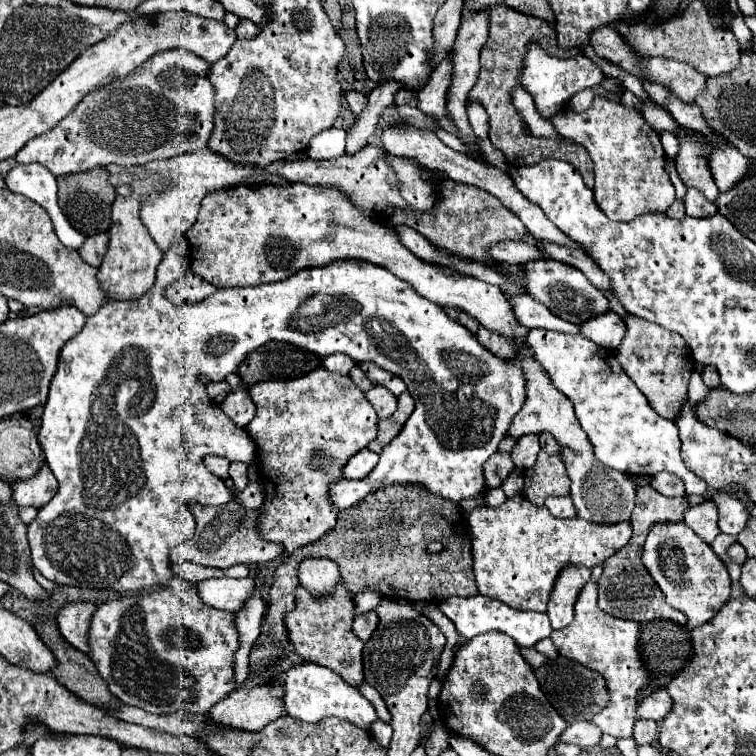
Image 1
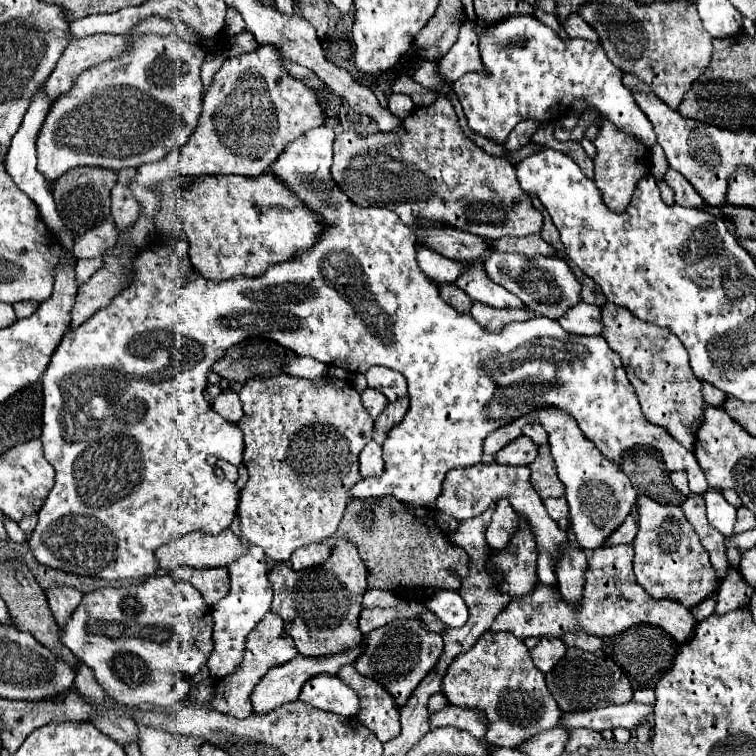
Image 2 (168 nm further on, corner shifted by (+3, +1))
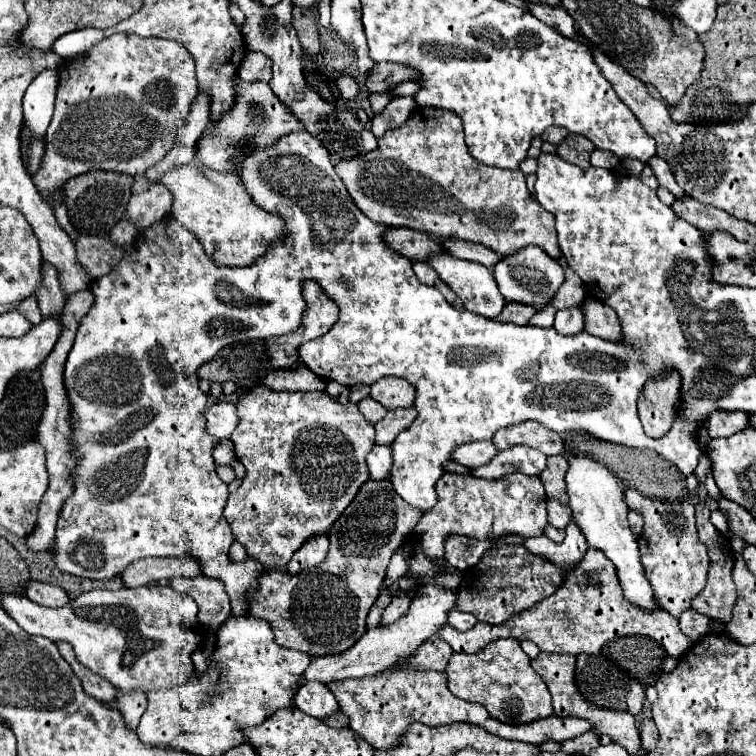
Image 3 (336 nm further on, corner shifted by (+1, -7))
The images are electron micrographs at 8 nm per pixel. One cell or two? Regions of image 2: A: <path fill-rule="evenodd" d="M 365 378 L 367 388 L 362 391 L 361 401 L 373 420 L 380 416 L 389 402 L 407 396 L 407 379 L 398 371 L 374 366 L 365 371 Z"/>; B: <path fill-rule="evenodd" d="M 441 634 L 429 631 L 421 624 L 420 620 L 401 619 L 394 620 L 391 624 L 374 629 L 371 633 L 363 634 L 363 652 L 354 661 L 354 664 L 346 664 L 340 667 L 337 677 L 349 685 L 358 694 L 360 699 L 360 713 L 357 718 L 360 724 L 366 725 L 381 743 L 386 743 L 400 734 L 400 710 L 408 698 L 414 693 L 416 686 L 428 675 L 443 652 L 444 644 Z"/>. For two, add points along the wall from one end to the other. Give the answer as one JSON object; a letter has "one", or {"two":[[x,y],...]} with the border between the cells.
{"A":{"two":[[367,388],[374,388],[381,392],[388,402]]},"B":{"two":[[353,664],[363,676],[375,680],[399,707]]}}

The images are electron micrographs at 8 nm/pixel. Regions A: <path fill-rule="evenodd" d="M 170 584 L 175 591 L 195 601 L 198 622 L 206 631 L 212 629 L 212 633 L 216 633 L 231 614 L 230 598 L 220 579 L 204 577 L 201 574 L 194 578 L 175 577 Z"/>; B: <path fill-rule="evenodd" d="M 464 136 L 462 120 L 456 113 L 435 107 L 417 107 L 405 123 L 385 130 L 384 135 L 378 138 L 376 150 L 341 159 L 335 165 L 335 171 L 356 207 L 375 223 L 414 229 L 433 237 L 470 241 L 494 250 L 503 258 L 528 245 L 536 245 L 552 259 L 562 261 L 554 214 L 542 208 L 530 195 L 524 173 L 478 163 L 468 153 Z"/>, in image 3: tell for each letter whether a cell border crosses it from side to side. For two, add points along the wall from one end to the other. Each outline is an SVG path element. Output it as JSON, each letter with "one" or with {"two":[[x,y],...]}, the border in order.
{"A":"one","B":"one"}

